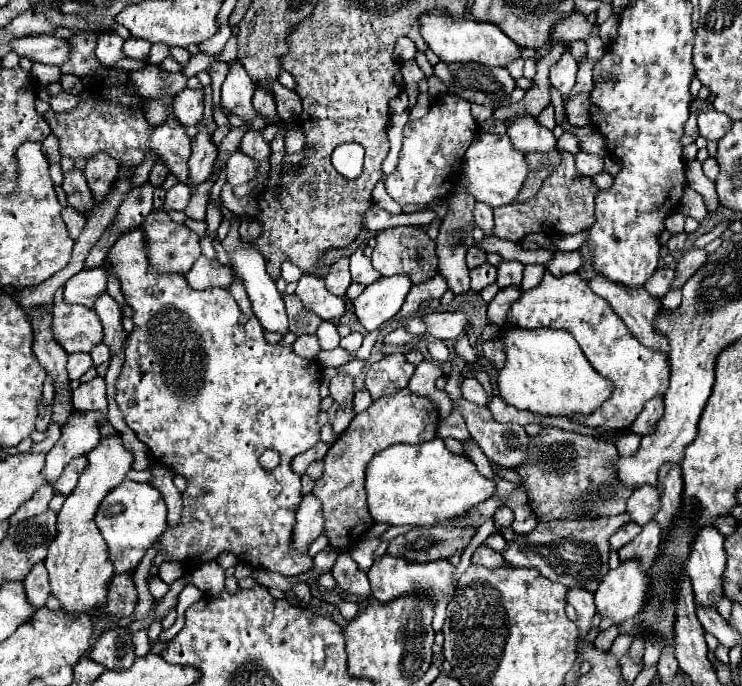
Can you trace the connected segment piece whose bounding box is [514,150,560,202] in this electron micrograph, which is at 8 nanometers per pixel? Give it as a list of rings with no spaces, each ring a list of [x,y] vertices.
[[[554,150],[550,154],[538,154],[538,152],[526,154],[528,176],[526,176],[526,182],[520,190],[520,194],[514,198],[514,202],[524,202],[526,198],[532,198],[538,192],[538,188],[542,186],[542,182],[550,176],[554,166],[558,164],[558,158],[560,158],[558,150]]]

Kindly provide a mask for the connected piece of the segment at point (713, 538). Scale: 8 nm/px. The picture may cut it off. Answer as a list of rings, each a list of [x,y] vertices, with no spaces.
[[[704,526],[690,546],[686,566],[698,604],[710,606],[714,598],[722,596],[724,566],[726,566],[724,536],[718,532],[716,526]]]

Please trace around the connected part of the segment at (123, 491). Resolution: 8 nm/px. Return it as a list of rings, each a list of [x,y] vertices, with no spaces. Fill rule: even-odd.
[[[124,480],[114,490],[110,490],[106,498],[100,502],[94,522],[100,534],[104,536],[104,542],[108,546],[108,558],[114,564],[115,573],[120,574],[136,568],[146,550],[166,530],[166,504],[162,494],[150,484]]]

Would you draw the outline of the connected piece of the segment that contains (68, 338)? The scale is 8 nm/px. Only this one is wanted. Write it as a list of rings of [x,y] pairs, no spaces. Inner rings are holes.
[[[60,287],[54,294],[54,340],[66,350],[66,354],[90,352],[94,344],[102,340],[102,324],[98,322],[98,314],[86,306],[66,306],[63,291],[64,287]]]

